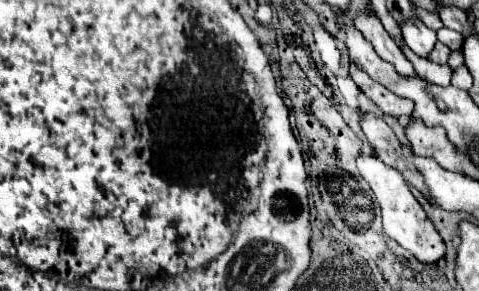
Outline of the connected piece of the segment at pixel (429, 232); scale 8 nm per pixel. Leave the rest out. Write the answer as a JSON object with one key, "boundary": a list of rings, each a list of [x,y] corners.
{"boundary":[[[359,156],[357,158],[357,168],[359,168],[361,176],[367,180],[367,184],[371,186],[371,190],[373,190],[373,194],[375,194],[379,206],[381,206],[385,234],[391,236],[395,242],[399,242],[405,250],[409,250],[419,262],[437,264],[445,256],[445,242],[439,236],[439,232],[435,230],[435,226],[431,224],[431,220],[427,218],[421,204],[411,194],[403,176],[395,168],[383,164],[375,156]]]}

